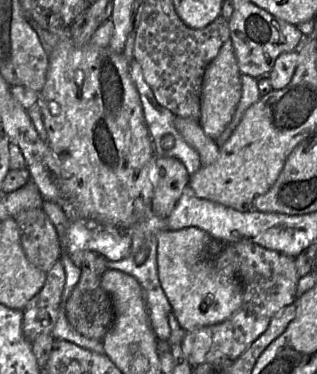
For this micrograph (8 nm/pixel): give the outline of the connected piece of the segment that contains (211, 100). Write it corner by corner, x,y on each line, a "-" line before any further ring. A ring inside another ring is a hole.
231,39
221,47
218,55
207,66
202,84
200,125
211,139
217,139
230,123
242,93
241,72

